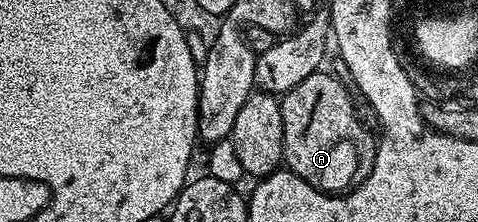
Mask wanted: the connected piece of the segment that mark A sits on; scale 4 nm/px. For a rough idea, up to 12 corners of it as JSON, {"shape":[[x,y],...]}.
{"shape":[[307,76],[280,99],[283,162],[341,192],[375,142],[350,87]]}

